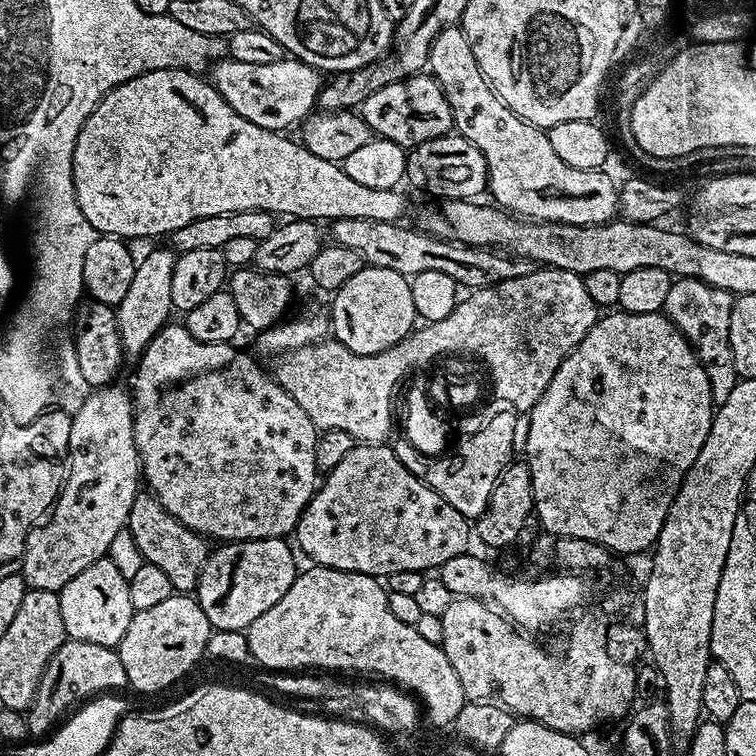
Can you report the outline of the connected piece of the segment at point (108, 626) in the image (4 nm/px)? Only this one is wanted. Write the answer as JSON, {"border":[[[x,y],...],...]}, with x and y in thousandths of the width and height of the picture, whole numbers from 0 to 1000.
{"border":[[[139,738],[114,749],[103,765],[93,765],[93,770],[87,770],[77,787],[89,845],[130,849],[130,854],[142,857],[157,853],[159,845],[167,839],[167,828],[172,828],[176,808],[169,763],[156,754],[156,749],[151,749],[148,741]]]}

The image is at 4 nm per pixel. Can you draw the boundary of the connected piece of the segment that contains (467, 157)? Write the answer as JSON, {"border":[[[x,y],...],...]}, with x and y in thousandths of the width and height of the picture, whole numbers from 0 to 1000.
{"border":[[[607,177],[577,181],[571,187],[558,188],[540,201],[538,242],[567,254],[571,259],[587,259],[594,265],[628,266],[630,259],[646,247],[646,221],[643,209],[632,197]]]}

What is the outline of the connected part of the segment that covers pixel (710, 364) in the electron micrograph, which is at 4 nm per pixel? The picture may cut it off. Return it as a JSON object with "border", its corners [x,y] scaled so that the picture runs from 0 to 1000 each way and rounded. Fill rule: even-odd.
{"border":[[[907,366],[890,369],[886,385],[881,389],[876,413],[884,419],[888,429],[910,448],[911,458],[921,464],[921,471],[926,475],[926,481],[934,489],[934,500],[939,500],[939,516],[942,528],[952,536],[971,517],[971,511],[980,501],[979,491],[974,488],[971,468],[968,467],[968,452],[971,448],[971,423],[968,429],[968,397],[970,388],[960,386],[954,381],[944,381],[927,370],[918,370]]]}

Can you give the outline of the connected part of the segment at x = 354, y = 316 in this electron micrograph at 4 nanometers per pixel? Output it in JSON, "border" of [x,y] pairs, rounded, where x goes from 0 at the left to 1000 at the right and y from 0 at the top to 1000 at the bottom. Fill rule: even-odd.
{"border":[[[483,352],[458,373],[458,378],[447,382],[438,397],[438,443],[450,455],[468,463],[468,468],[500,468],[532,452],[553,423],[548,394],[542,390],[541,366],[526,362],[526,357]]]}

